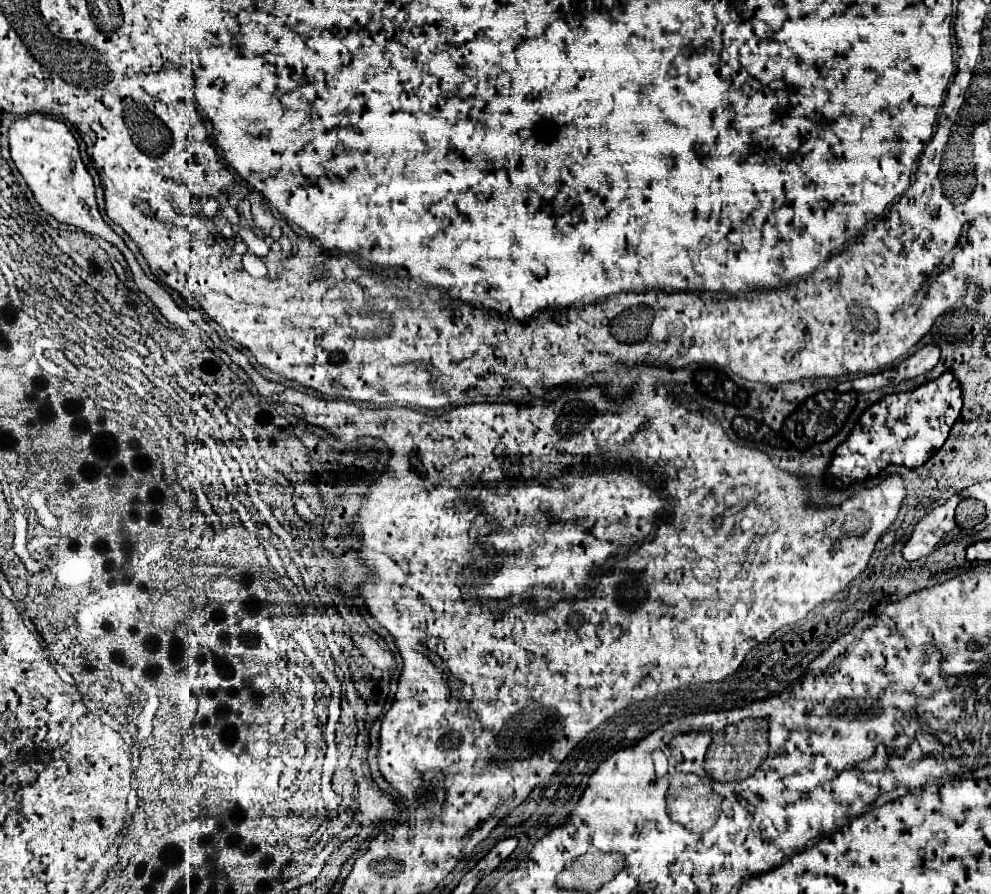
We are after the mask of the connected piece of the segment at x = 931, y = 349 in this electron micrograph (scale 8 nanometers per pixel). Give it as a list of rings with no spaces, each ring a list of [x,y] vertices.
[[[924,345],[914,355],[908,357],[908,375],[906,375],[906,379],[928,373],[938,363],[938,359],[940,359],[940,347],[938,345]]]

